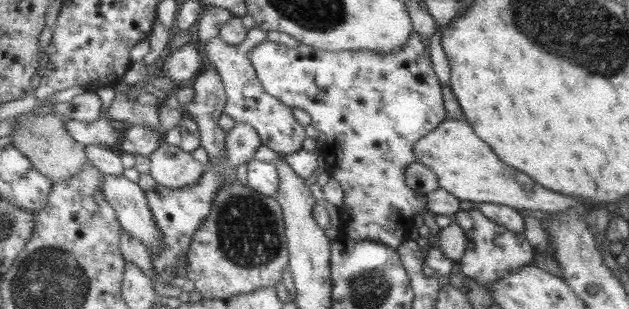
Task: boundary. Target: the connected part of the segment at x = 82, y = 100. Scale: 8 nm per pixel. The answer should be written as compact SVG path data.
M86 91L74 97L70 102L58 103L56 112L67 121L81 120L82 122L96 122L102 118L104 112L104 102L100 94L94 91Z

